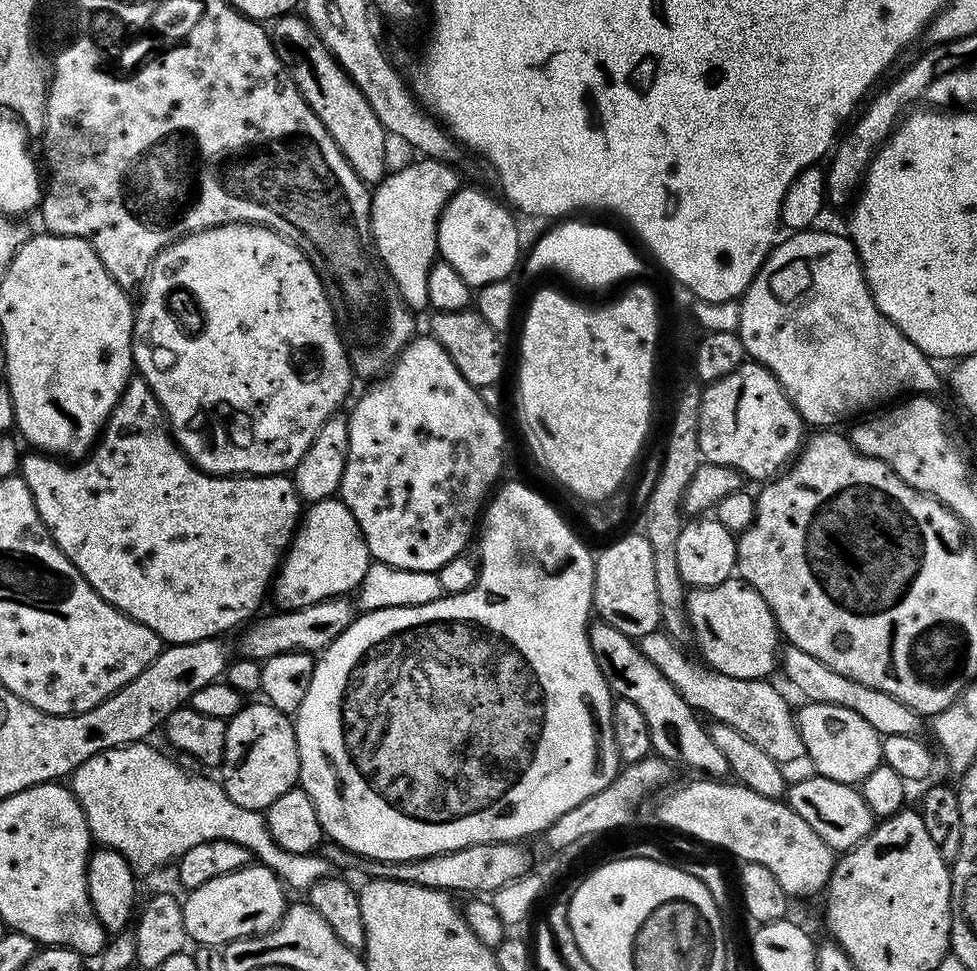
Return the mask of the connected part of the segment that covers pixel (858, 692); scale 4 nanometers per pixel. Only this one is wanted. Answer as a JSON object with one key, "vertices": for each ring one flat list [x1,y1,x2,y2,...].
{"vertices":[[788,644,779,653,778,664,782,672,784,668,785,678,805,696,803,698,805,701,846,706,846,710,854,710,854,714,866,718,866,722,870,722,870,726,874,726,874,730,880,733,881,737,894,734,920,736,923,728,924,730,926,728,920,713,898,702,894,694,886,694,886,690,874,690,870,686,862,686,862,682,854,682,854,678,846,678,846,674,838,674,838,670,830,670,826,662,818,662,818,658,806,654,806,650,798,650,798,646]]}

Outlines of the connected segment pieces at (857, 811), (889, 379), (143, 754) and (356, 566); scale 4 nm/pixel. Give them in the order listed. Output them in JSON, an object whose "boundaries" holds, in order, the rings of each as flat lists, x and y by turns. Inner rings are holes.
{"boundaries":[[[817,774,814,778,806,778,806,782,794,782,787,785,786,802,837,853,843,854,849,848,857,848,867,840,874,827,874,817,870,806,866,806,863,791,859,787,842,782,834,782,834,778,826,778]],[[816,231,793,232,787,237,789,240,781,239,768,253,763,266,750,282,748,289,745,290,742,299,739,301,739,304,741,303,740,328,738,327,738,335,744,344,745,353,755,363,766,366,774,374,774,378,778,378,778,382,784,387,784,393,788,395,790,402,798,410,800,417,804,419,805,425,808,426,839,425,836,424,839,420,844,420,847,416,852,416,855,412,870,407,871,404,880,404,883,400,892,402,903,397,905,393,935,393,935,388,942,384,942,376,939,376,932,369,933,361,925,356,922,350,918,350,918,346,914,346,914,342,910,342,910,338,906,338,906,334,902,334,902,330,898,330,898,326,894,326,894,322,890,322,890,318,886,318,878,310,878,306,868,289,868,283,864,277,864,268,860,265,860,256,856,253,856,248,852,245,851,239,844,234,839,236,836,232]],[[124,744,121,748,111,748,102,754,96,754,93,758,88,758,70,778,70,787,86,814,93,839,99,845,112,848,126,857,137,873,150,872,171,859,172,862,198,843,225,839,226,842,236,842,244,846,259,863,271,869,283,883,286,883,289,889,304,892,323,877,339,876,339,865,330,862,321,853,294,854,278,846,268,829,265,813,246,810,246,806,230,802,223,783,216,781,215,784,204,776,193,774,177,765,171,755,163,756,158,749,151,748,149,744]],[[317,500,309,508,312,509,303,513,302,523,297,527,278,569,274,596,276,592,285,609,305,608,333,596,355,593,370,563,362,530,358,530,358,522,354,522,354,514,350,514,343,500]]]}

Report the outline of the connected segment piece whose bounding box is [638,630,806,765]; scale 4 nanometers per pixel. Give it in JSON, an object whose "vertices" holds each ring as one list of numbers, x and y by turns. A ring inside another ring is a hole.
{"vertices":[[663,630,639,637,638,643,642,654,646,654,646,658,650,658,650,662,662,670,662,674,666,674,674,690,678,690,678,694,682,694,682,698,686,698,688,705,695,708,697,713,705,717,713,716,713,721,746,734,750,742,762,746,762,750,766,750,766,754,770,754,770,758,777,760,780,765,790,762,790,758,806,755,800,727,796,725,794,708,788,705,787,698,774,685,768,684,772,682,767,679,730,678,721,672,712,671,703,663,695,664,684,653,685,649,671,640]]}

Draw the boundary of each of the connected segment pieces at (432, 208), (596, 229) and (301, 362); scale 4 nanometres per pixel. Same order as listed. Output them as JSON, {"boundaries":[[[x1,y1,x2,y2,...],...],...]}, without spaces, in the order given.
{"boundaries":[[[416,158,413,164,400,168,397,172,389,171,379,184,371,189,372,205,370,206,370,222,372,223,372,247,390,278,396,283,400,297,408,303,409,308,419,310,429,307,426,286,430,279,430,270,438,259,438,226,440,216,448,204,449,198,460,191,462,181,453,165,446,161]],[[568,218,553,223,556,225,549,232,537,238,528,256,529,270,557,272,573,280,580,288,612,288,619,280,631,281,631,276,640,268,640,256,628,245,629,237,608,224,587,224,580,219,584,218]],[[223,224,222,226,214,226,201,232,192,232,190,235,183,236,182,239,175,240,170,246,163,248,152,259,152,267,148,270,148,279,142,285,143,292,144,297,141,298,140,304,138,300,134,308,134,319,132,321,132,363,135,371,147,382,150,390,158,398,165,416,168,417,170,435,176,441,180,451,197,468,201,468,204,472,210,472,214,476,278,476,291,473,292,469,298,466,302,454,306,454,310,442,314,442,318,430,322,430,322,426,331,416,337,415,339,408,336,407,347,398,348,391,352,388,352,380,354,381,352,366,348,362,348,349,344,347,342,333,336,323,336,316,332,313,332,301,328,299,328,290,320,281,320,276,314,270,311,262,306,258,306,254,297,244,291,244,287,238,280,236,274,230,263,228,261,224]]]}

